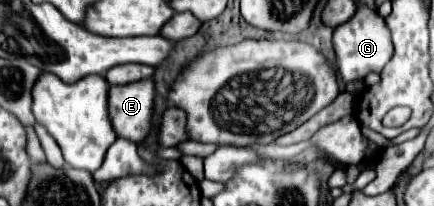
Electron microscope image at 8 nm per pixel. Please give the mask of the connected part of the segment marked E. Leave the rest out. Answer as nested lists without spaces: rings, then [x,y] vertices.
[[[136,81],[132,85],[112,85],[108,91],[108,115],[118,137],[142,141],[150,131],[154,105],[154,81]]]

